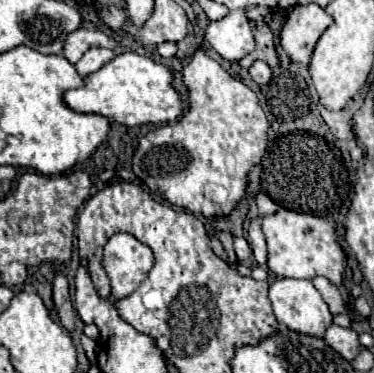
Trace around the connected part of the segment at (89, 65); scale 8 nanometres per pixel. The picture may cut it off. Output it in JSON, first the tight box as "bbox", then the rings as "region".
{"bbox":[76,48,114,76],"region":[[[90,48],[78,62],[76,62],[76,70],[80,76],[88,76],[96,70],[100,70],[106,62],[110,62],[114,58],[114,50],[108,48]]]}

